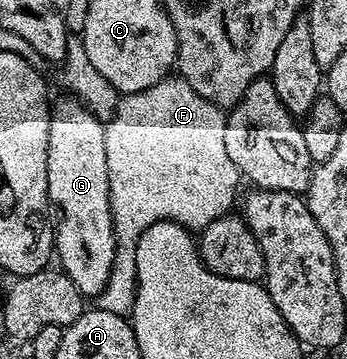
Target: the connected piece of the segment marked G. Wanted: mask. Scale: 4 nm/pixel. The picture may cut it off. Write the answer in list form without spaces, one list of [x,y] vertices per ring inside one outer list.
[[[66,98],[52,104],[47,133],[47,193],[52,210],[61,214],[55,227],[55,259],[81,295],[96,297],[105,287],[118,249],[107,181],[105,123],[77,98]]]

